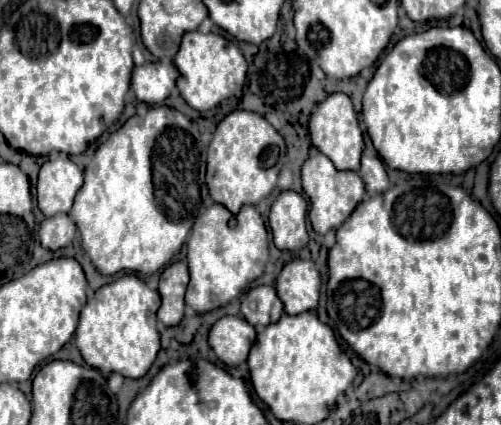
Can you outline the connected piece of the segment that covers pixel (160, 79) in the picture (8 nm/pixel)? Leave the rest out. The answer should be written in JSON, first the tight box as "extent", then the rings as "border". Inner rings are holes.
{"extent":[131,62,179,104],"border":[[[147,62],[143,66],[135,66],[131,88],[141,102],[159,104],[171,94],[177,78],[179,70],[175,68],[175,64]]]}

